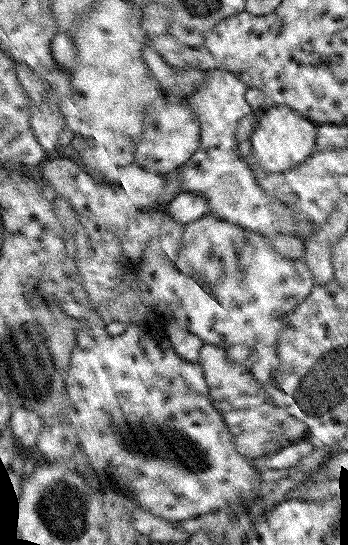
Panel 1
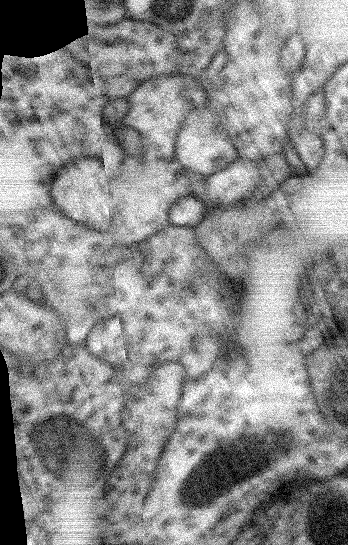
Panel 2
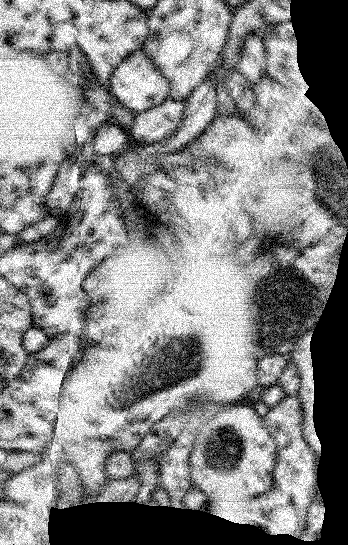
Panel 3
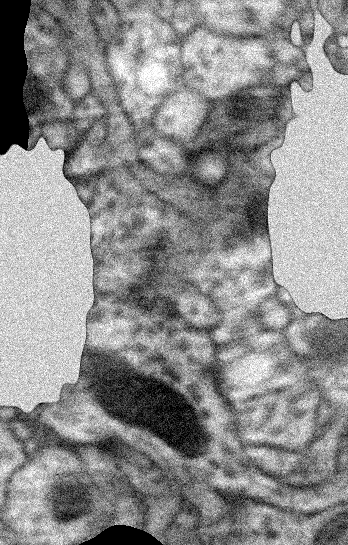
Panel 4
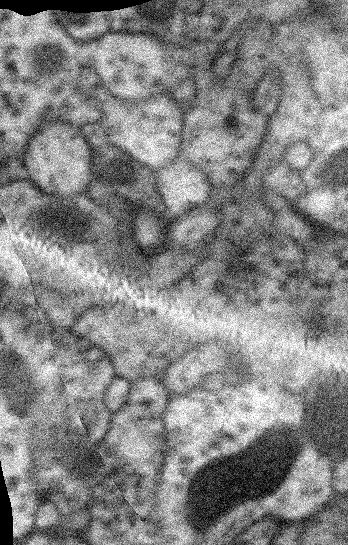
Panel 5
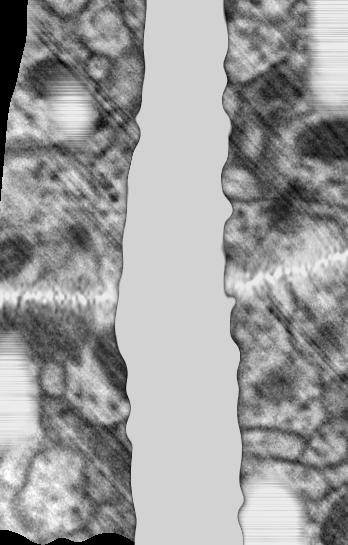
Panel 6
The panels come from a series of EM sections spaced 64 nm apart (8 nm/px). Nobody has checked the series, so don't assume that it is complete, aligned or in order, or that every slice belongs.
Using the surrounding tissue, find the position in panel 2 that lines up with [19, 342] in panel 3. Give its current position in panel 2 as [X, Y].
[117, 423]

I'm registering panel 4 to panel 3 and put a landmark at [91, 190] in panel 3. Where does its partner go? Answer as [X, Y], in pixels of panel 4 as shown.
[220, 224]

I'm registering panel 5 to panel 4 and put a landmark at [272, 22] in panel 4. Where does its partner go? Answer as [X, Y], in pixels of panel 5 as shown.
[103, 81]

